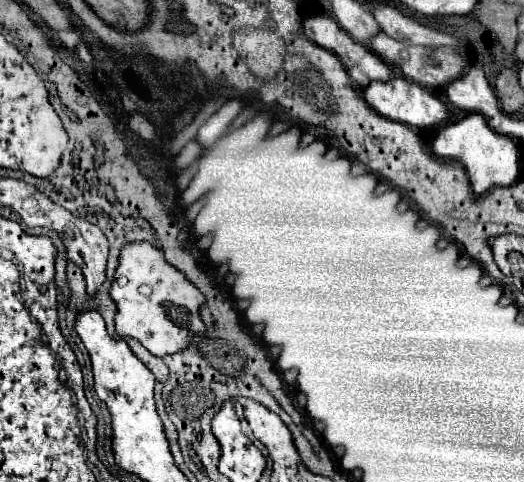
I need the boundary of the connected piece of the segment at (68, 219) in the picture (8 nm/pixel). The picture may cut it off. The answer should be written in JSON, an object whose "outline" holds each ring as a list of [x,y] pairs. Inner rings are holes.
{"outline":[[[38,192],[38,224],[28,224],[30,228],[34,226],[48,226],[50,230],[54,230],[60,240],[66,246],[66,256],[70,262],[74,262],[76,266],[82,268],[82,274],[86,278],[86,288],[88,294],[94,294],[98,290],[98,286],[104,282],[104,272],[106,272],[106,256],[108,256],[108,240],[104,238],[104,234],[90,222],[76,218],[74,214],[70,214],[68,210],[56,206],[46,194]]]}

